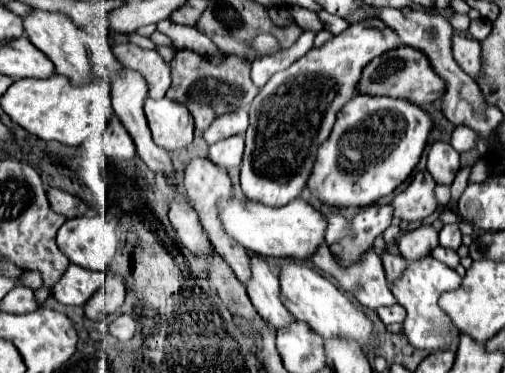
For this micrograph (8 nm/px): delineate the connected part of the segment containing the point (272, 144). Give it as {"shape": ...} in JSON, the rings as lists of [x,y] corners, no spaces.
{"shape":[[[365,19],[361,23],[349,25],[341,35],[335,35],[323,47],[313,47],[307,55],[297,59],[285,71],[275,73],[269,79],[269,83],[257,93],[249,111],[251,123],[247,129],[245,155],[241,163],[241,189],[245,197],[259,201],[263,205],[271,205],[271,207],[283,207],[289,201],[297,199],[303,187],[307,185],[307,179],[311,175],[311,169],[317,157],[317,149],[329,137],[337,113],[357,93],[357,83],[359,83],[363,67],[371,63],[375,57],[399,45],[401,41],[395,29],[389,29],[387,25],[383,25],[381,19]]]}

